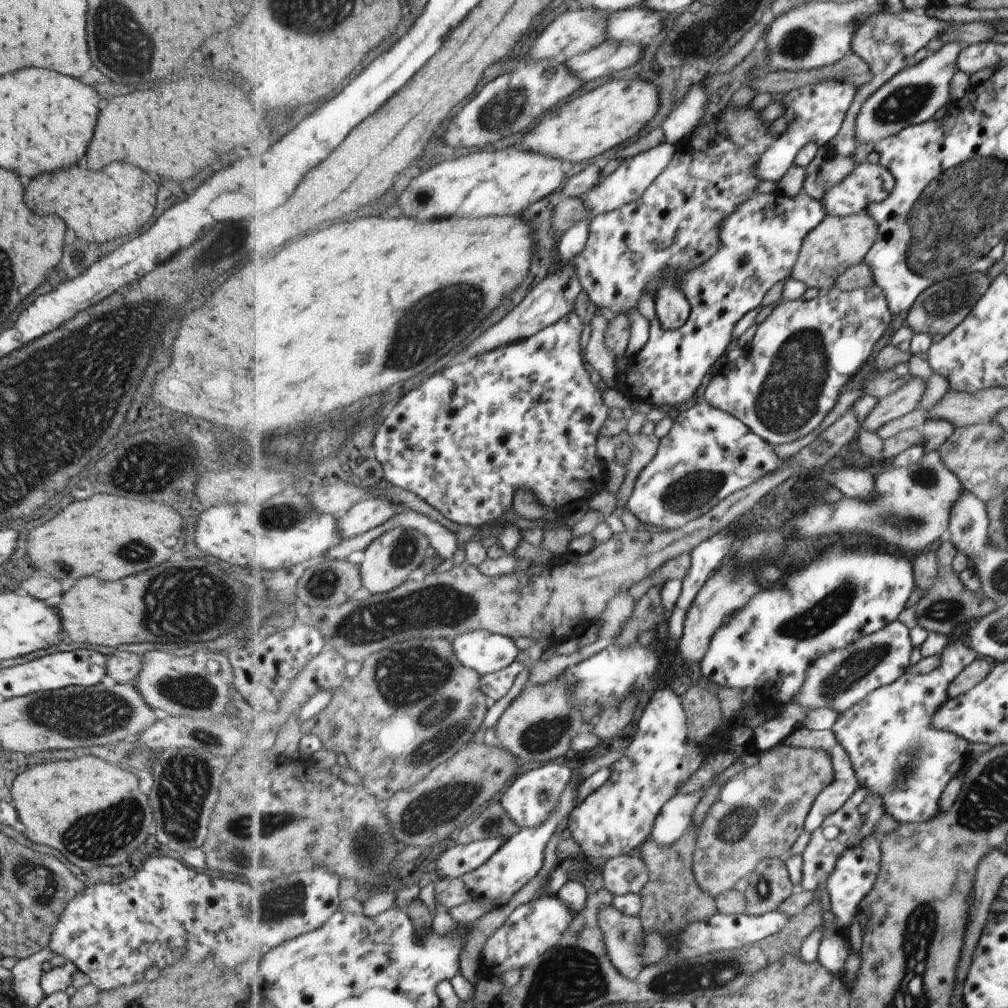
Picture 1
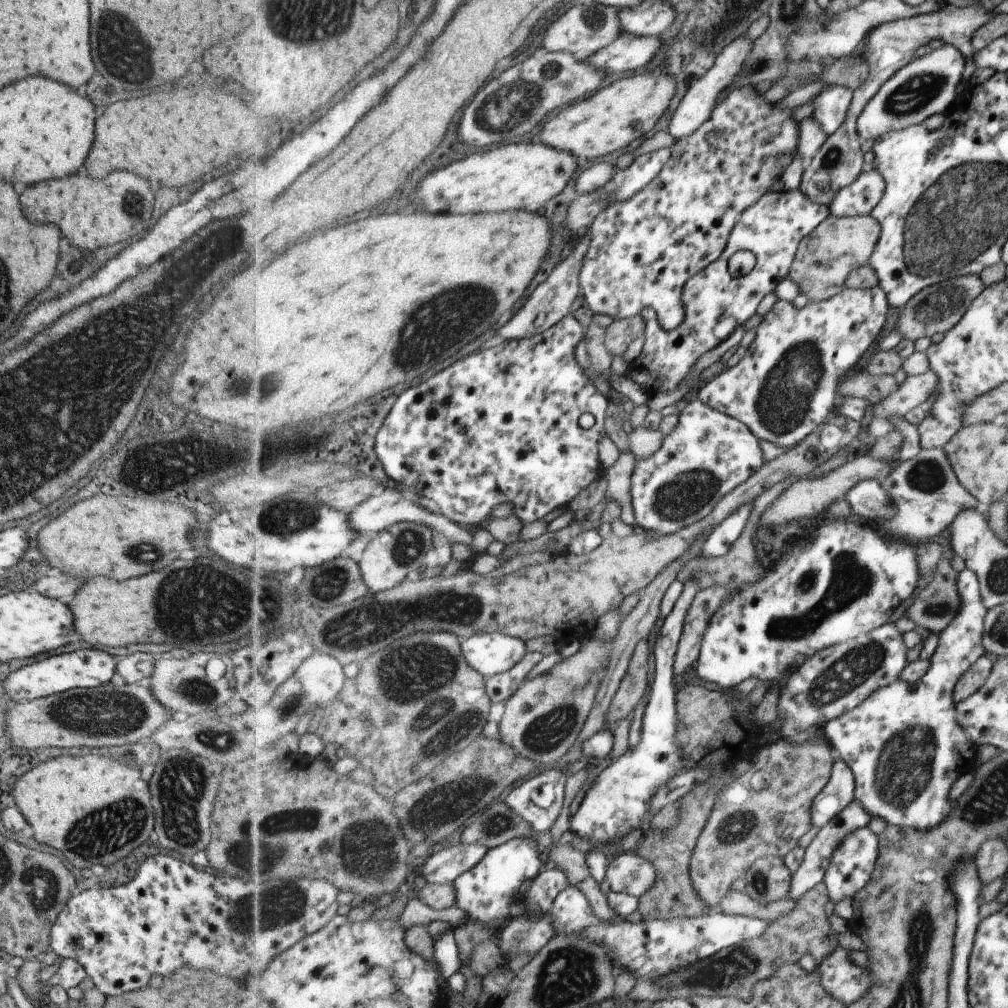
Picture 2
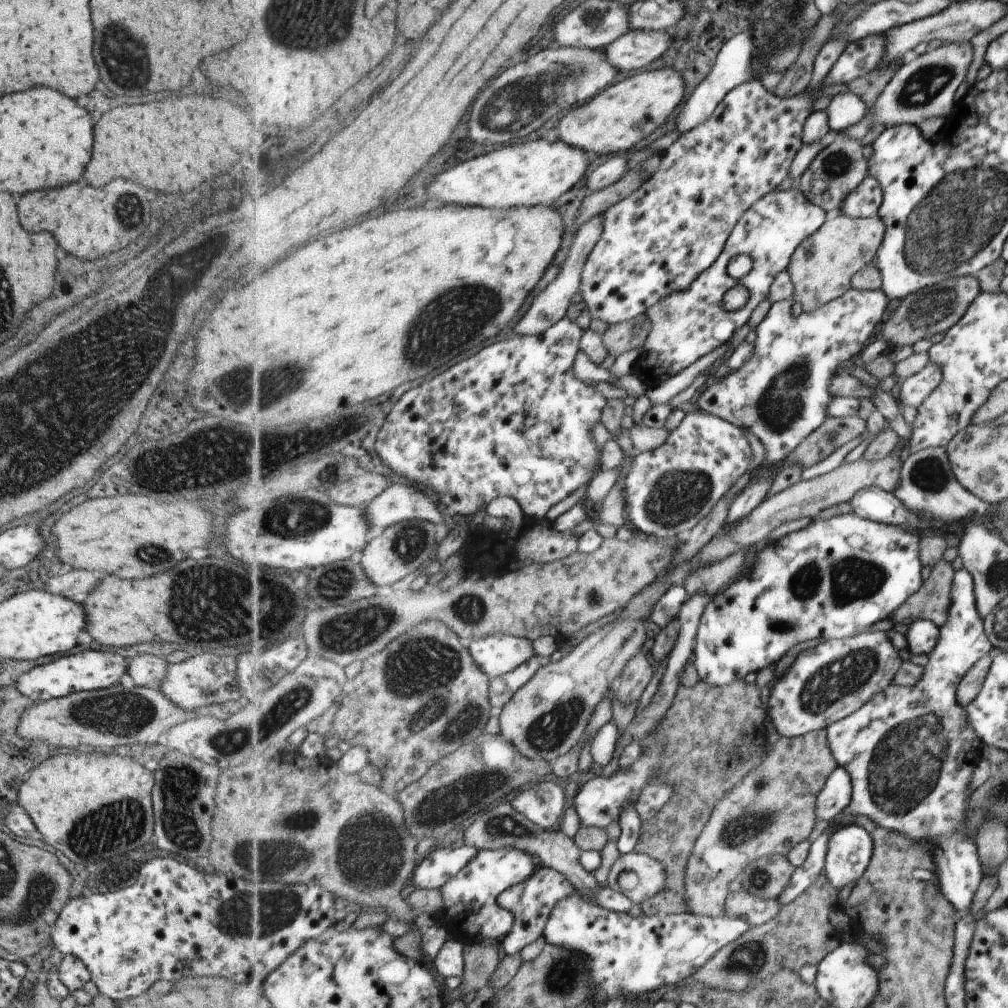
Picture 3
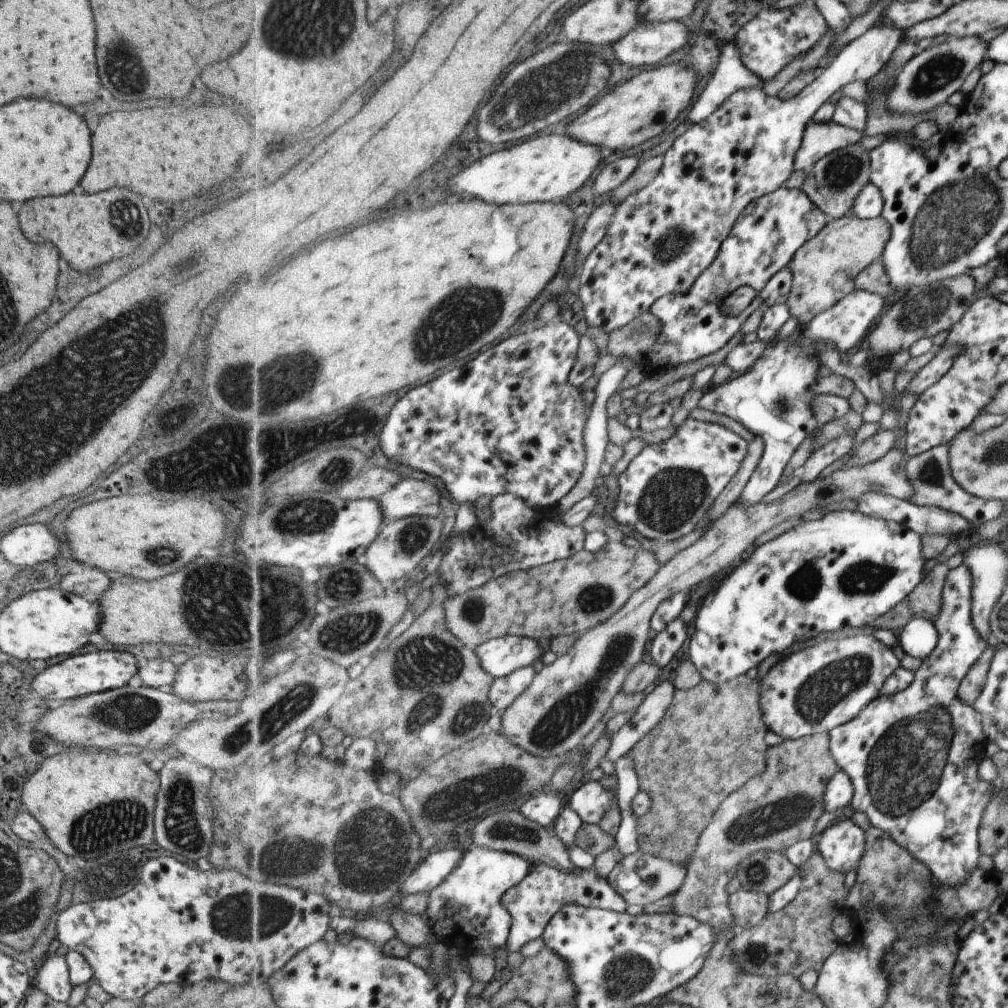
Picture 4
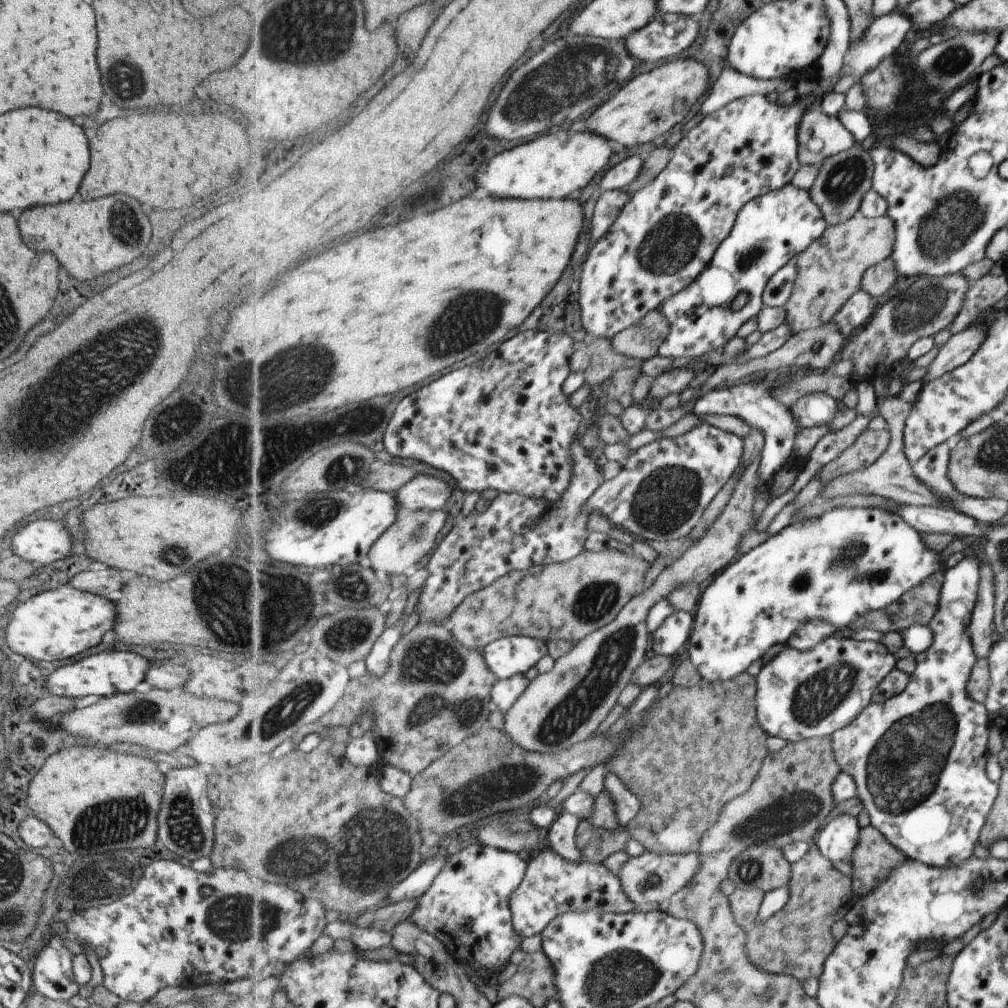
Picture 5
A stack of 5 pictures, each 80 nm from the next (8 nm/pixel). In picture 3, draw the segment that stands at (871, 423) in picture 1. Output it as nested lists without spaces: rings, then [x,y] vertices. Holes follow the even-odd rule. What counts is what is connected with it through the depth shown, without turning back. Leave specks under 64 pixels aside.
[[[929,361],[917,374],[905,379],[897,402],[901,407],[917,409],[941,381],[941,368]]]

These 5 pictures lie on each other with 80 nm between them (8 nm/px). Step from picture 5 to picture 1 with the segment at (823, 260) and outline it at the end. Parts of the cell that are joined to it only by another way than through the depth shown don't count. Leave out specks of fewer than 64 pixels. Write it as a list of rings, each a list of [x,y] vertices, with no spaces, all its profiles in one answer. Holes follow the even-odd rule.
[[[869,212],[847,217],[828,215],[803,242],[803,247],[795,264],[792,278],[803,282],[808,288],[817,289],[825,295],[836,287],[838,279],[852,267],[865,262],[867,254],[879,237],[878,223]]]

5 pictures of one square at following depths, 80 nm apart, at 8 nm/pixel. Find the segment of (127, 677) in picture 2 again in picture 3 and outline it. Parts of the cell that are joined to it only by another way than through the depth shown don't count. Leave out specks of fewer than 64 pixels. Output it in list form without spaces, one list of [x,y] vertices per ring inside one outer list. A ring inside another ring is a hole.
[[[139,655],[125,658],[126,672],[137,687],[158,687],[167,672],[167,662],[157,656]]]

